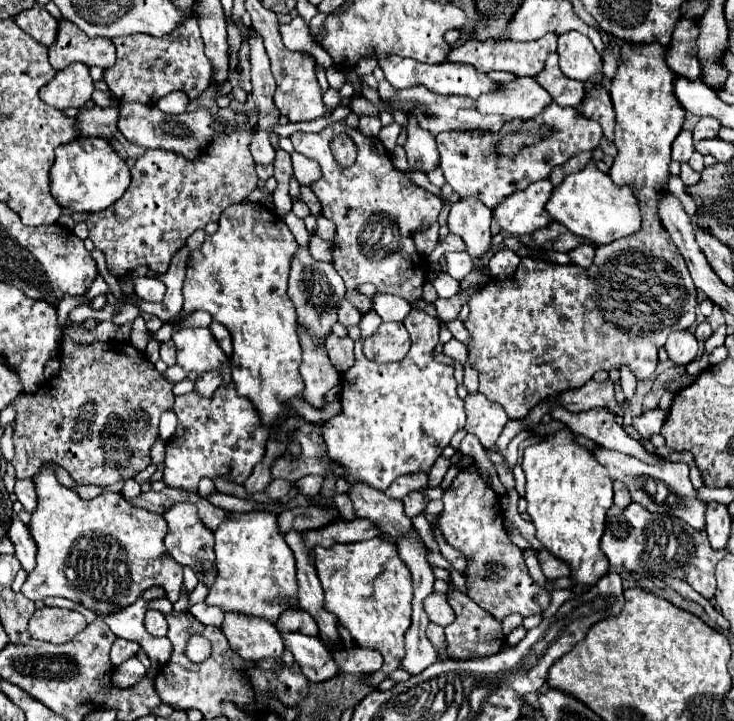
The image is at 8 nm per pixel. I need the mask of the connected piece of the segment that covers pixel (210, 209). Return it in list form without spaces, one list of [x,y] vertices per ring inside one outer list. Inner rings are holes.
[[[237,113],[235,129],[229,135],[215,137],[213,143],[205,151],[201,151],[197,161],[189,161],[185,157],[179,157],[177,153],[169,153],[163,149],[145,151],[131,169],[131,185],[125,195],[109,209],[89,213],[87,217],[89,239],[93,241],[95,249],[101,249],[105,253],[109,271],[115,277],[125,277],[135,267],[147,265],[155,273],[165,273],[173,253],[186,244],[187,238],[195,229],[203,229],[209,221],[217,223],[219,215],[229,205],[241,203],[257,187],[259,181],[255,173],[255,161],[249,153],[251,137],[253,129],[249,125],[249,117],[245,113]]]

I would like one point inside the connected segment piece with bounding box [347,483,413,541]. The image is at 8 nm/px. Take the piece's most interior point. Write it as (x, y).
(370, 503)

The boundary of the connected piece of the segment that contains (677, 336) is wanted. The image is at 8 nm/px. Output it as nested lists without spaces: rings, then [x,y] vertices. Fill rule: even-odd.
[[[673,331],[665,343],[669,359],[675,365],[687,365],[697,357],[697,339],[691,331]]]

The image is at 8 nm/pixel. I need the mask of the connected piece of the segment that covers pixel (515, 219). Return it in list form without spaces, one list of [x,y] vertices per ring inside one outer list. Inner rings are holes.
[[[541,179],[523,191],[509,195],[495,211],[495,219],[509,235],[525,235],[547,227],[553,219],[545,211],[545,203],[553,193],[549,179]]]

